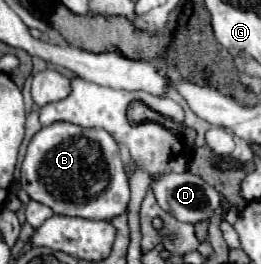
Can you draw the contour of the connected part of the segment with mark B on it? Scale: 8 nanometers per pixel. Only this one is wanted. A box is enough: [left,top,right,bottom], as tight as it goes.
[19,121,129,221]

